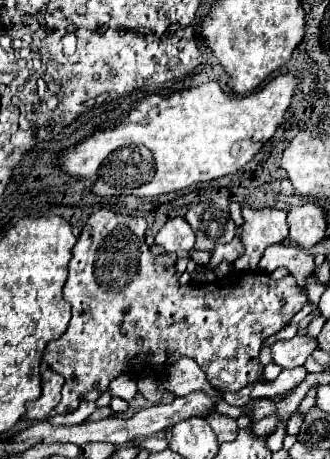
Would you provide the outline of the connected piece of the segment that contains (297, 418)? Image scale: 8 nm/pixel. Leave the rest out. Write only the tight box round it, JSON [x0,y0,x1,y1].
[285,409,305,435]

